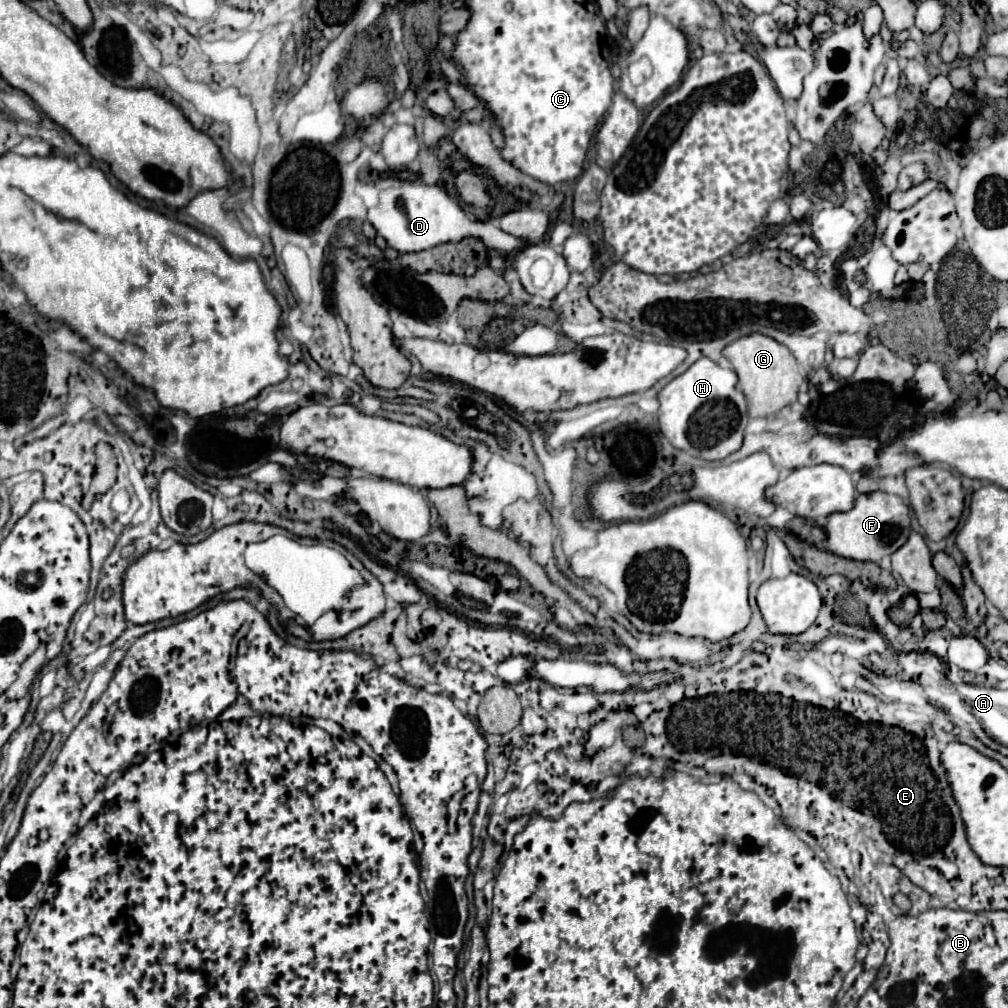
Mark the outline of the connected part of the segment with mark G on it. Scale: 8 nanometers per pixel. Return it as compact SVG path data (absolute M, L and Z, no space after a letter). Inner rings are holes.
M753 331L751 335L743 335L735 339L733 343L729 343L723 349L723 355L733 363L733 369L739 377L739 389L747 397L747 409L751 417L773 415L781 411L783 407L797 401L797 393L803 383L803 375L799 373L793 353L779 341L759 331Z

